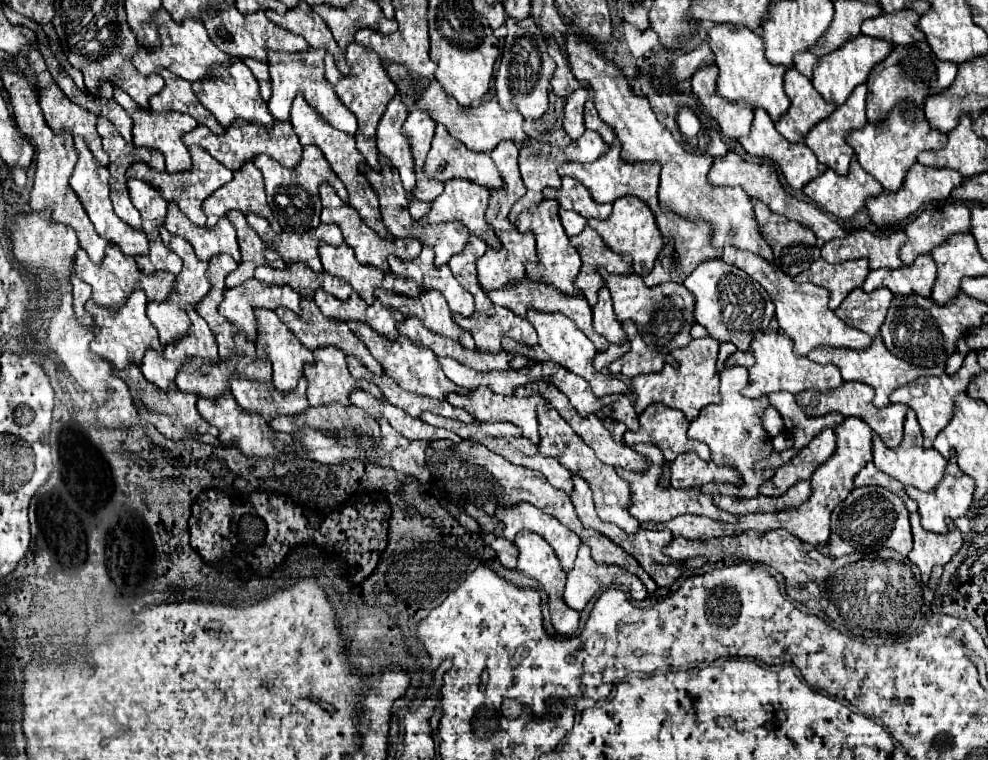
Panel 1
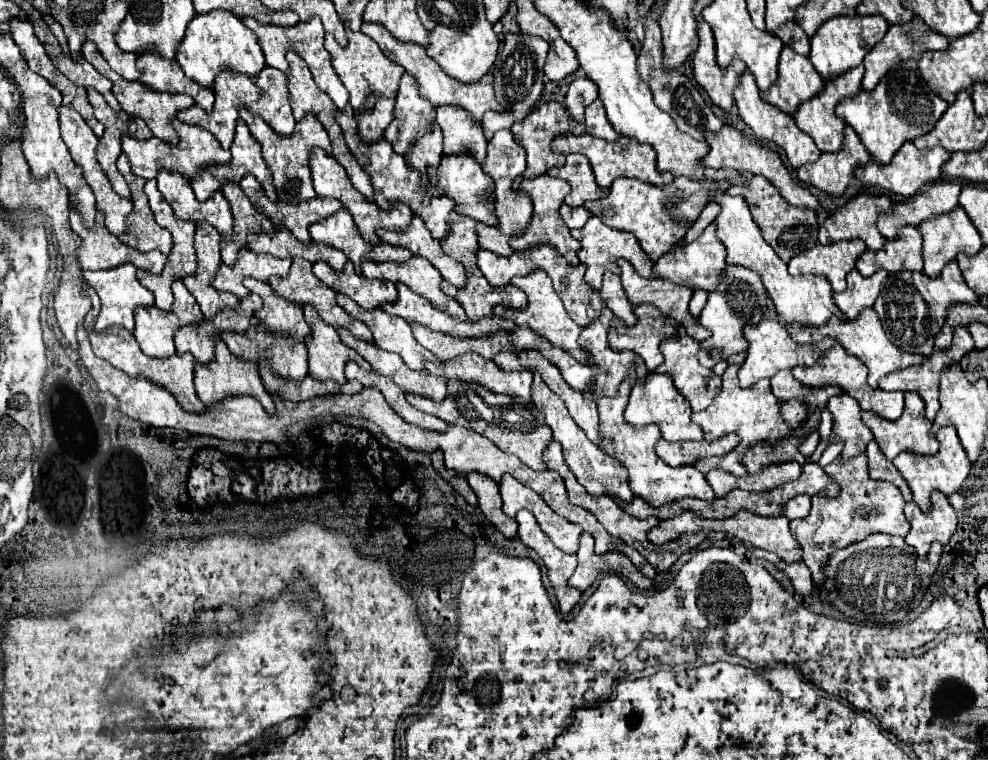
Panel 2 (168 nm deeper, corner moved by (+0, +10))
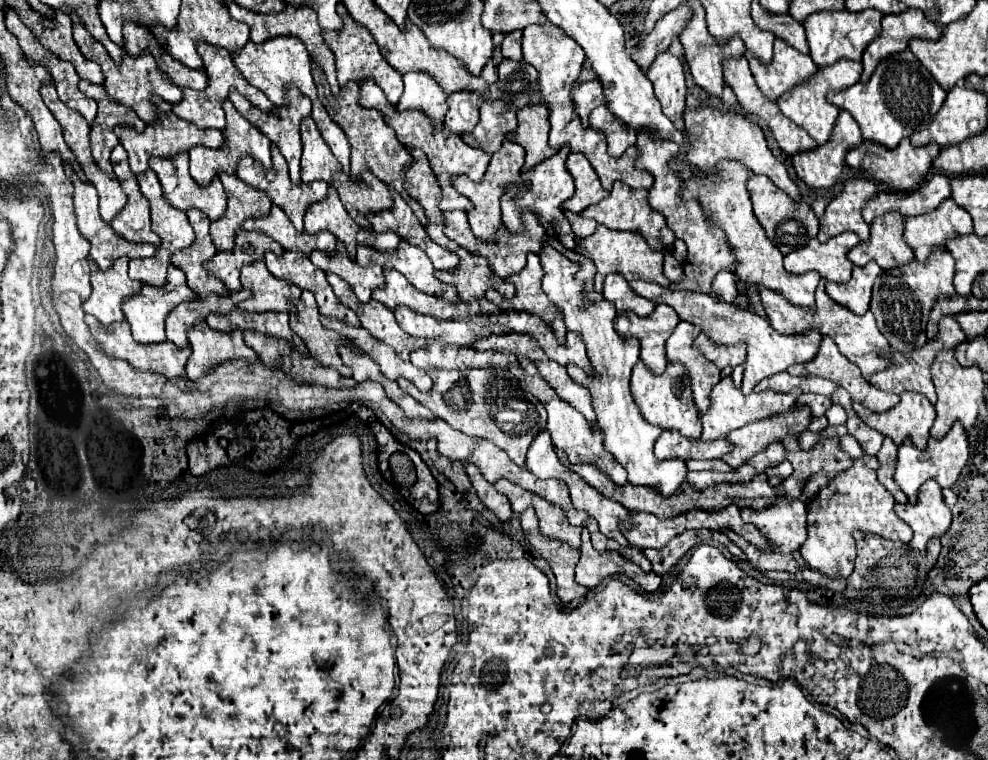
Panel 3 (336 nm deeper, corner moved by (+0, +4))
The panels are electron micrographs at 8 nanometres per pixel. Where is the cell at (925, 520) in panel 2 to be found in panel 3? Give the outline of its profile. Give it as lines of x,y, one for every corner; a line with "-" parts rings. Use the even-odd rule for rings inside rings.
929,480
921,486
919,504
895,504
897,516
907,522
913,530
911,548
921,554
927,552
927,542
931,538
941,538
951,526
951,510
943,502
943,494
937,482

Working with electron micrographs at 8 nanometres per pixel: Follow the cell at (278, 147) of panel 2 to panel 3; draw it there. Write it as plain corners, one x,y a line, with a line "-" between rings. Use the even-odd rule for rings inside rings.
237,90
229,92
229,100
233,102
233,106
237,108
237,112
249,120
259,132
263,132
283,154
283,158
287,160
287,166
289,166
289,176
291,176
291,182
293,184
301,184
301,166
299,166
299,160
301,160
301,122
303,118
311,116
311,104
309,100
305,100
305,96
297,96
297,92
293,92
293,96
289,96
289,104
285,108
279,108
277,116
273,114
265,114
265,112
259,112
257,108
253,108

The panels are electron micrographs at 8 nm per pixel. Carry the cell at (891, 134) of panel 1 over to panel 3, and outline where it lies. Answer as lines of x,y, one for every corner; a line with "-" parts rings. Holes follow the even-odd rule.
911,50
885,58
867,84
859,82
845,92
829,94
831,104
835,104
841,110
847,110
855,118
855,122
861,128
863,140
881,144
889,150
897,148
897,144
913,132
925,130
933,122
945,98
947,92
933,80
925,66
919,60
915,60

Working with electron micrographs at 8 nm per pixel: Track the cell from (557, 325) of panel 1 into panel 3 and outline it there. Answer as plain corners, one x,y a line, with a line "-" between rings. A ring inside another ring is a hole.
529,254
527,266
519,274
509,276
509,282
515,284
515,298
505,300
495,290
489,290
485,298
497,304
499,310
515,310
515,312
527,312
539,316
553,330
559,344
565,344
567,330
563,324
563,316
555,304
549,304
549,298
541,290
541,278
543,278
543,268
539,264
539,256

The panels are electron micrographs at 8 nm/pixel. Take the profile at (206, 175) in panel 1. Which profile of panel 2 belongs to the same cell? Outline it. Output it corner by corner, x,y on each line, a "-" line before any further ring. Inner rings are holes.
173,118
173,128
179,136
179,144
173,146
169,142
163,142
159,138
149,138
149,140
135,140
131,138
129,134
125,134
125,138
121,140
123,142
123,152
129,156
129,164
131,164
131,170
133,174
145,178
145,180
151,180
157,176
157,172
161,168
169,170
169,172
179,172
179,174
185,174
189,180
193,180
193,176
199,172
201,166
209,166
209,164
223,164
223,162
229,162
231,160
231,152
229,150
223,150
221,144
213,138
211,132
199,128
199,126
189,126
189,124
183,124
181,120

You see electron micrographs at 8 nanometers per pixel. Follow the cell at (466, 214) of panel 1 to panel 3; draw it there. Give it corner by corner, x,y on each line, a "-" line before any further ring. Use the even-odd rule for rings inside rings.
365,80
365,84
359,84
359,86
361,86
361,100
359,100
359,104
365,106
365,108
379,110
379,114
395,130
397,138
407,148
421,148
427,154
431,170
435,172
437,182
439,182
439,186
443,190
443,200
439,204
439,208
443,212
451,212
451,210
469,212
473,208
473,204
455,190
455,186
451,184
451,178
455,178
455,176
469,176
471,180
479,182
483,178
483,172
485,172
489,160
491,160
491,154
483,152
481,148
473,148
473,146
465,144
457,136
449,136
449,132
445,132
445,128
441,128
439,132
433,132
433,126
429,122
425,122
425,116
421,116
421,112
397,112
397,108
389,106
389,102
385,100
385,94
381,92
381,88
377,88
377,84
373,84
371,80

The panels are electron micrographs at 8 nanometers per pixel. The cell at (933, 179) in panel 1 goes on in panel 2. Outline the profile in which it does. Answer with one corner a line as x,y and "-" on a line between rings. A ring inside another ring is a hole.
905,142
905,146
901,146
901,150
893,156
893,162
889,166
877,166
877,162
873,162
869,166
861,166
861,170
857,170
857,178
867,186
867,188
875,188
875,190
889,190
895,194
901,194
905,198
913,196
921,186
925,186
927,182
933,182
941,176
941,166
949,160
949,152
945,148
915,148
913,142

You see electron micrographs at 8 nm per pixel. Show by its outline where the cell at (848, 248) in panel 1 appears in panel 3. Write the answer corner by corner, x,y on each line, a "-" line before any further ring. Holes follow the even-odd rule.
849,178
845,182
843,192
831,200
827,206
821,224
819,224
819,242
827,242
829,238
843,234
843,232
855,232
861,242
869,240
869,226
865,224
861,212
863,206
877,196
877,186
867,178

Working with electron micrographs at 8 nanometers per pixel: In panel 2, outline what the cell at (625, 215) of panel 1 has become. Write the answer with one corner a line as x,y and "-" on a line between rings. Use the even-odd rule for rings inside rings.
617,178
611,184
609,194
605,198
585,202
585,208
591,210
597,218
601,218
601,222
605,222
607,226
635,234
641,248
649,254
649,258
657,260
669,248
673,248
677,242
681,242
685,238
685,232
693,226
693,222
697,220
697,216
705,208
709,192
711,190
727,190
729,186
731,186
729,180
693,182
691,178
675,178
671,184
655,186
655,184
647,184
641,180
633,180
633,178
-
675,194
681,194
685,200
677,208
667,208
665,202
669,198
673,198

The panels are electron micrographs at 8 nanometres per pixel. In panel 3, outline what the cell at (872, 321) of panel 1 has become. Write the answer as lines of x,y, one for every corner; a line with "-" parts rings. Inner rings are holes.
867,264
865,268
853,268
853,276
847,284
827,284
827,294
831,300
849,308
853,314
865,314
871,302
871,288
875,278
881,274
877,264

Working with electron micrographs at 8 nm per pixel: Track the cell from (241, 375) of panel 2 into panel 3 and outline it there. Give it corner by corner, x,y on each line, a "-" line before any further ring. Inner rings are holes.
199,324
189,332
189,344
193,354
187,360
187,378
193,382
231,360
257,362
257,354
245,344
241,332
225,336
223,332
213,332
207,324

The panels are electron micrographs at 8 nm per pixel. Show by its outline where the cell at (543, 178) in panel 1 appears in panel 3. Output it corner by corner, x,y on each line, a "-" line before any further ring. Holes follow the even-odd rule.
545,104
541,106
525,106
517,112
519,126
513,134
513,140
521,144
527,152
525,170
531,170
533,166
541,164
558,152
551,148
548,142
550,131
549,108

